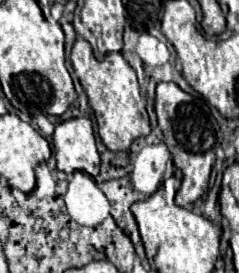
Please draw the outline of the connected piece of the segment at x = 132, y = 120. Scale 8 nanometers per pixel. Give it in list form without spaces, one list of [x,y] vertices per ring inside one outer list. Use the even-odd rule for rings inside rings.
[[[76,39],[70,61],[74,67],[74,73],[80,79],[80,85],[88,95],[90,107],[94,109],[98,135],[110,151],[126,151],[134,139],[146,137],[150,133],[146,100],[140,95],[136,73],[120,53],[108,53],[102,61],[98,61],[88,41]]]

